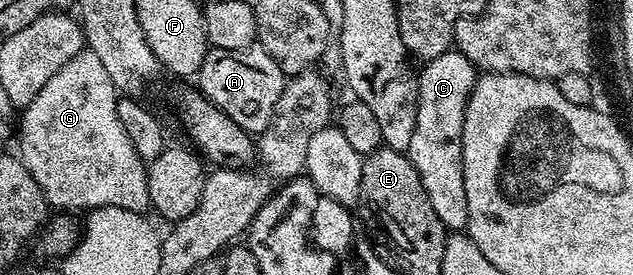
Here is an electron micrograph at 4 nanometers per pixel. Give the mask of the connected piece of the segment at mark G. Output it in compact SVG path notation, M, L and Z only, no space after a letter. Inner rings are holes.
M83 49L68 65L36 93L26 108L23 108L18 121L16 140L20 152L18 157L32 173L36 185L46 195L47 204L54 207L71 207L74 211L89 212L96 207L119 207L125 211L145 212L150 207L147 164L136 153L124 125L120 125L118 100L120 92L115 87L108 69L104 69L100 57L88 49Z

